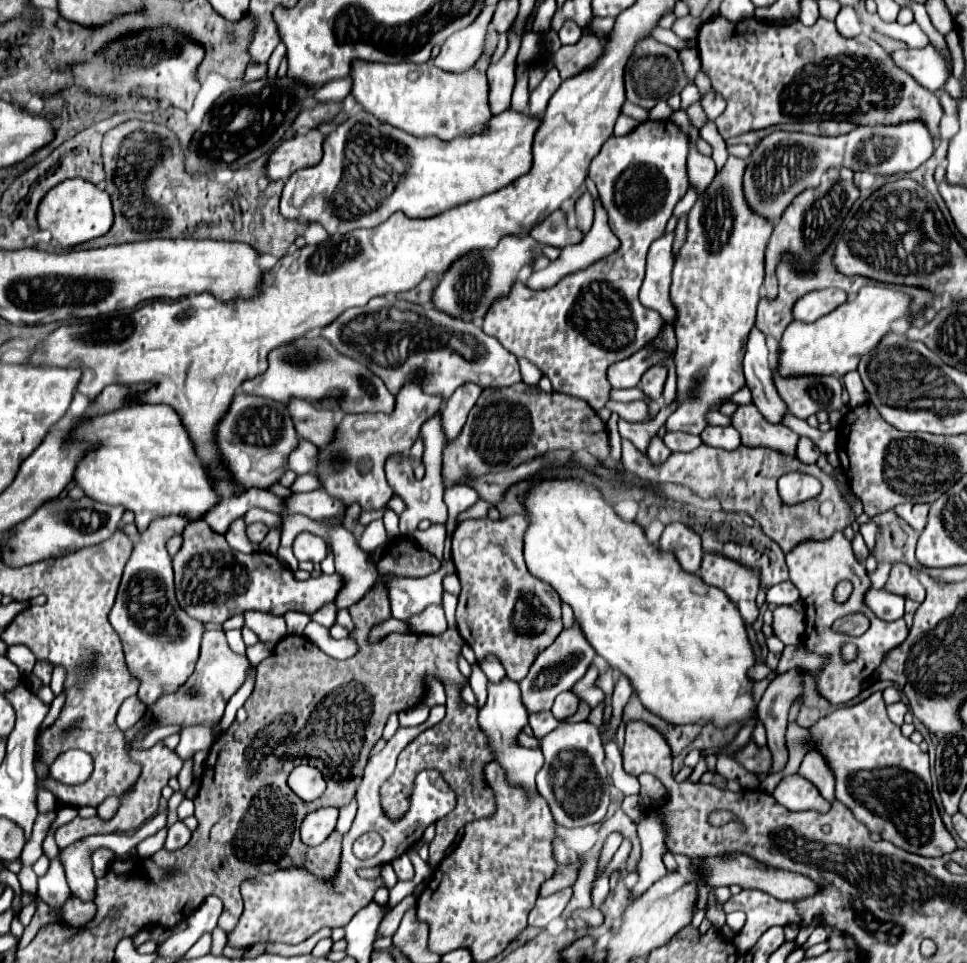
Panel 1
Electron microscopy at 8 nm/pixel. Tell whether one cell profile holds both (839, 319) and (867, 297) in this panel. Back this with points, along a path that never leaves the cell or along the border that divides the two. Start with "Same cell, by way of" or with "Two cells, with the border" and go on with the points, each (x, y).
Same cell, by way of (847, 323)

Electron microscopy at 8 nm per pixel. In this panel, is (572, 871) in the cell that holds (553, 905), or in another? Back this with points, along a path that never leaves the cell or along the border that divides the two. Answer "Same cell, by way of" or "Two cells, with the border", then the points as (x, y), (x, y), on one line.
Two cells, with the border (539, 897), (547, 898), (548, 896), (555, 894), (556, 892), (565, 890), (569, 887), (573, 887)

